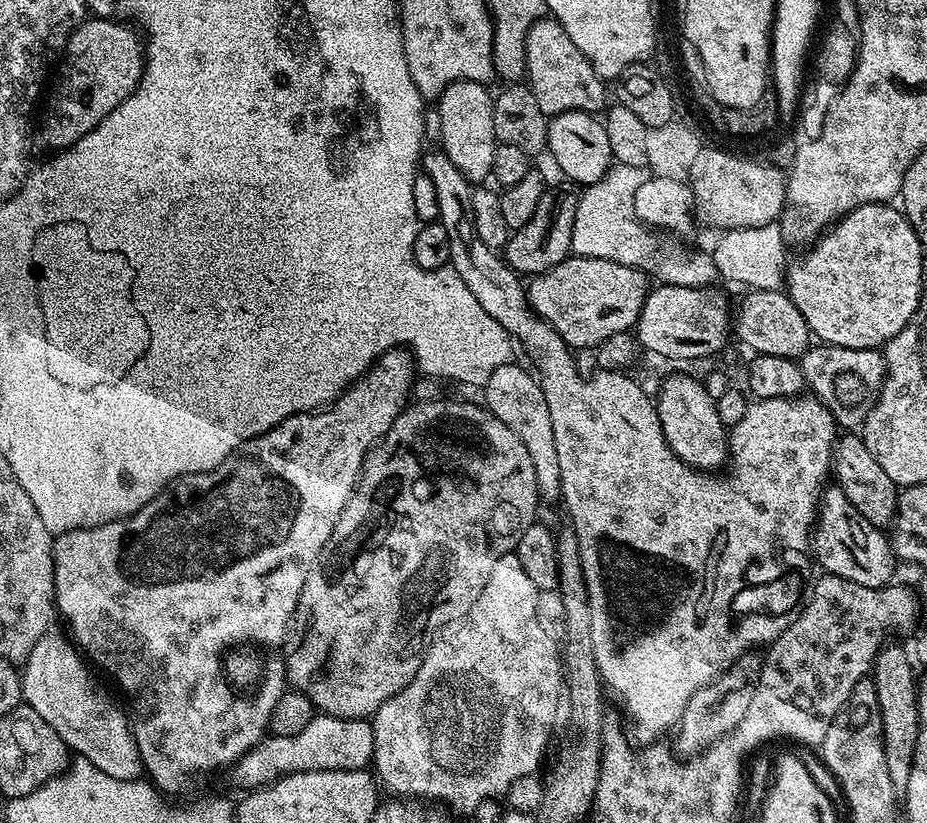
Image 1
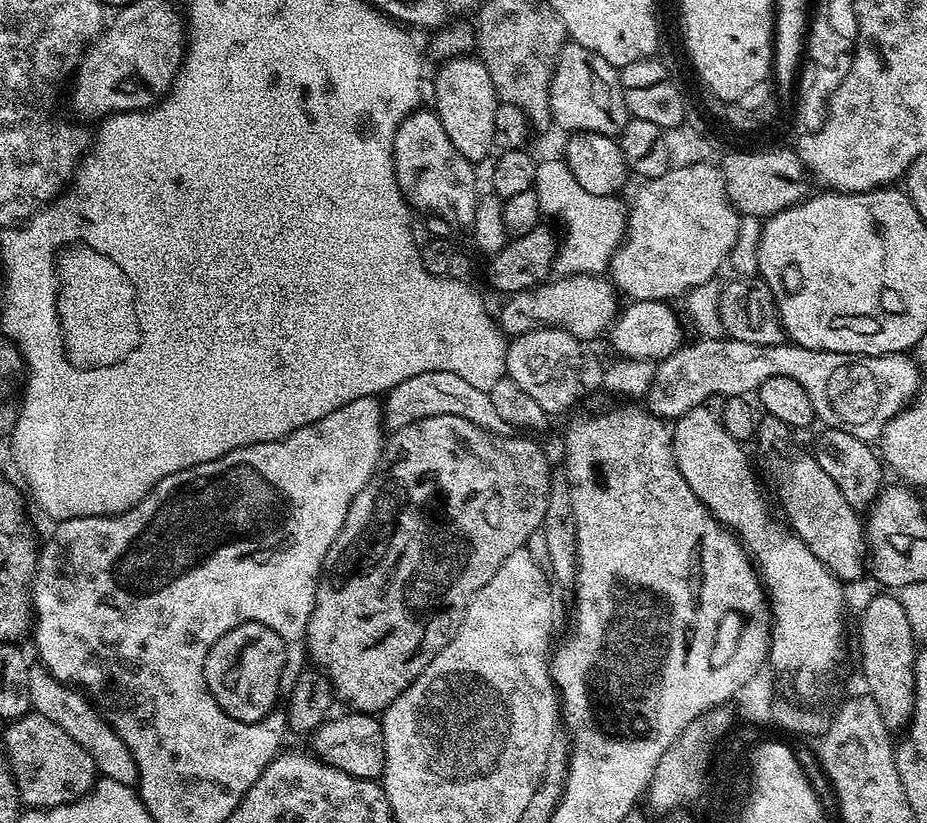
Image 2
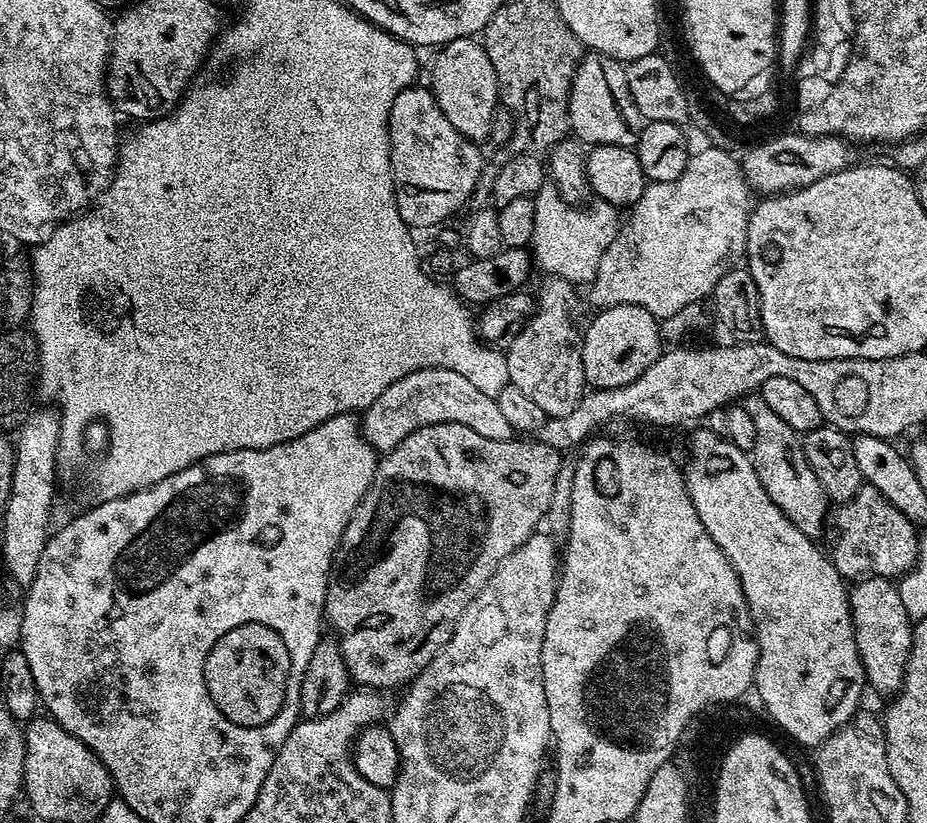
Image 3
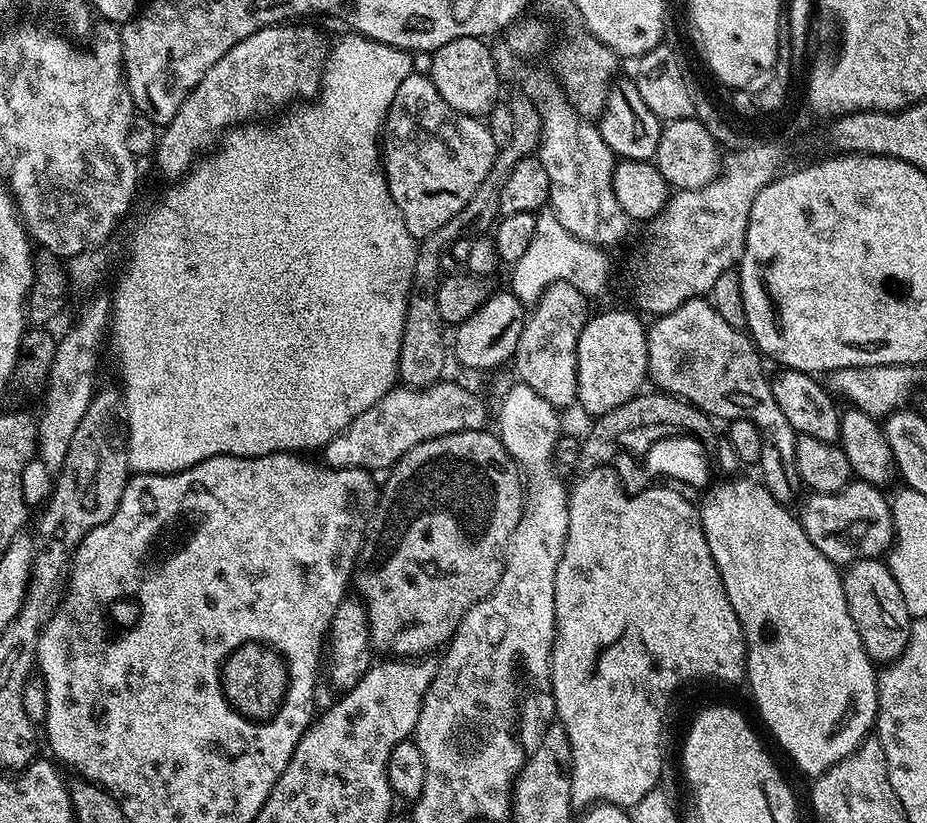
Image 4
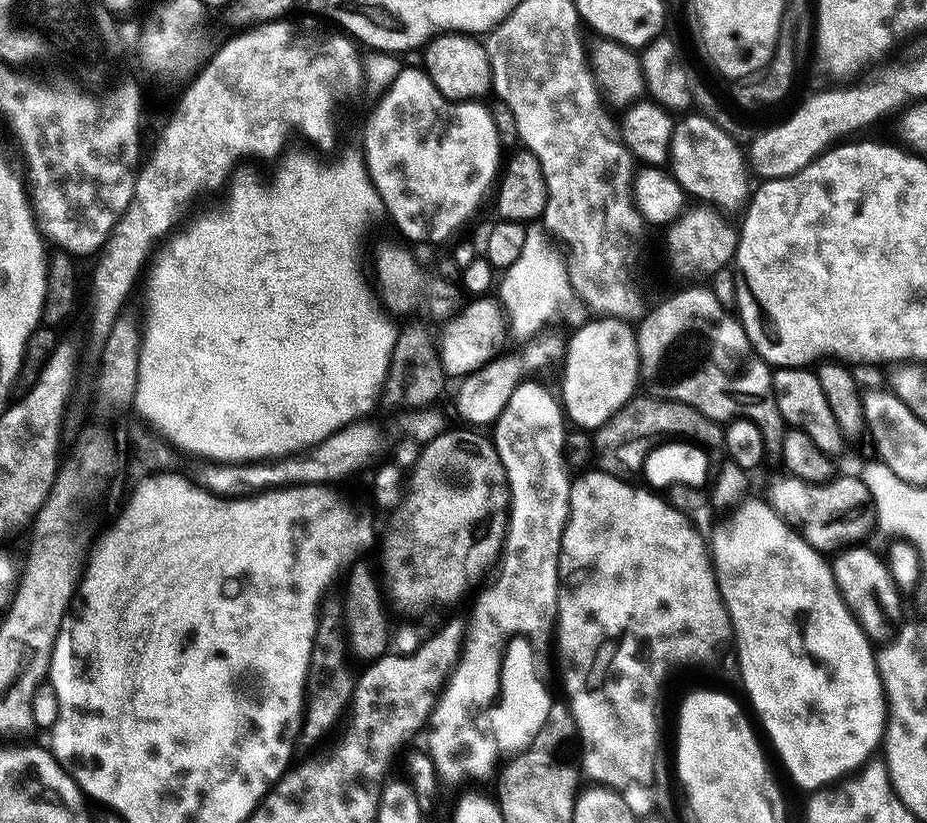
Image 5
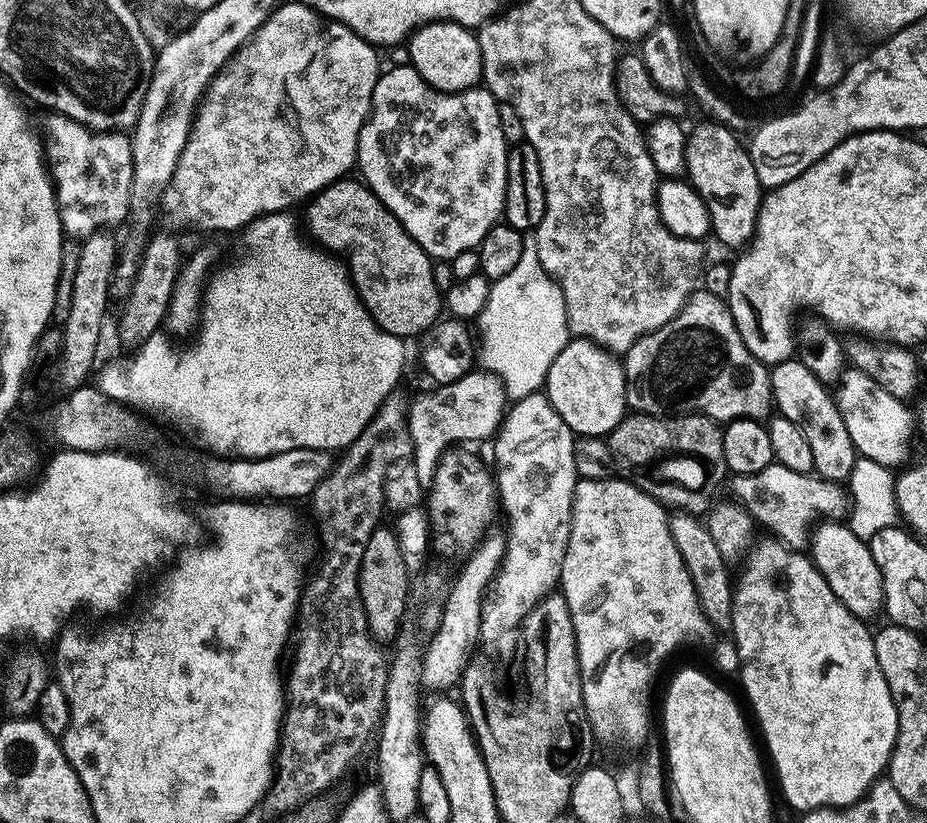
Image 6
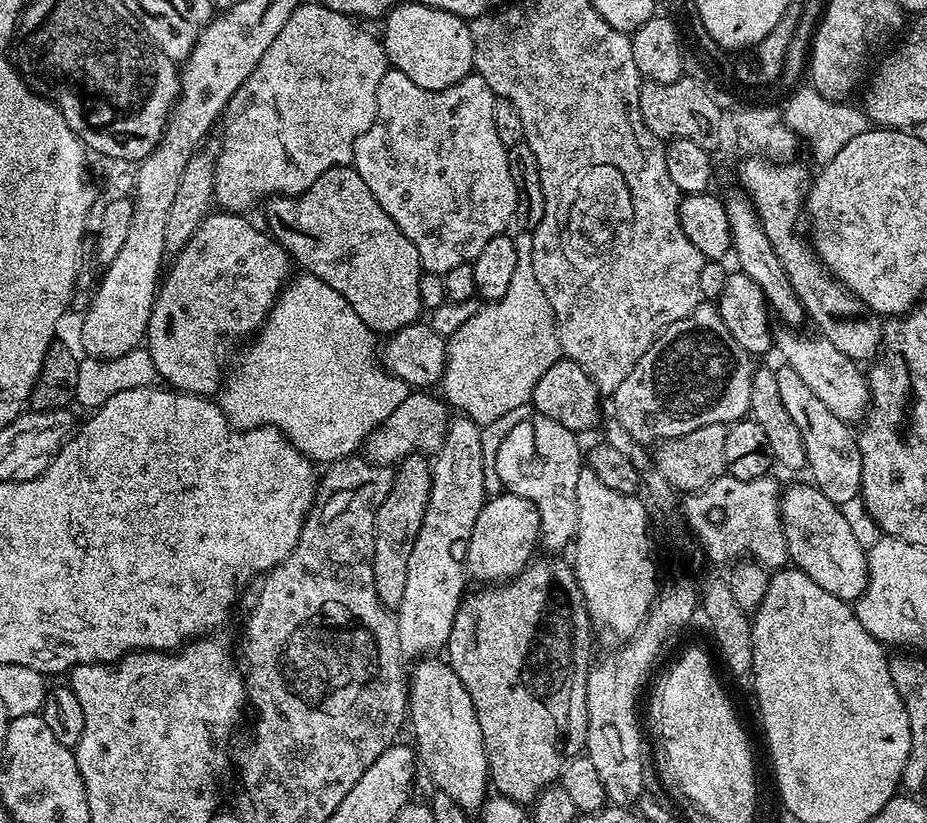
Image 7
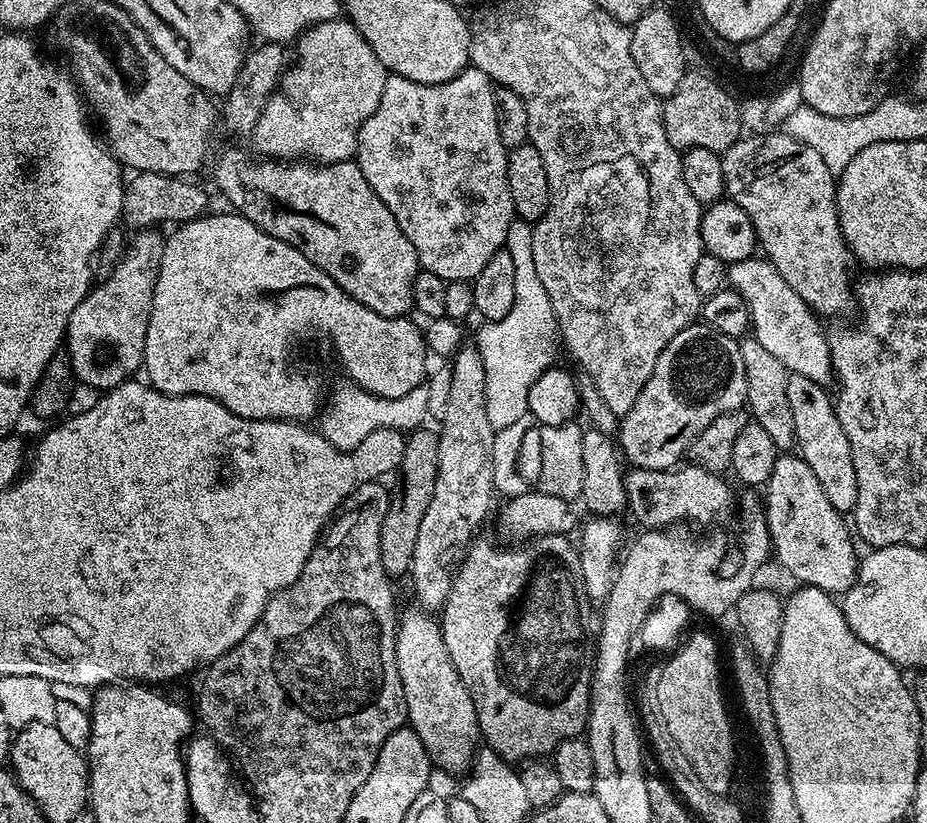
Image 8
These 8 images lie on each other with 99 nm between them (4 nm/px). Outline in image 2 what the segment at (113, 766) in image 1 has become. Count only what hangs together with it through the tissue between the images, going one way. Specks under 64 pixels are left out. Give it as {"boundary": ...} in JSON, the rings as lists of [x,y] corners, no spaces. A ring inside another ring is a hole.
{"boundary":[[[33,666],[30,670],[30,698],[34,711],[50,718],[54,726],[62,726],[62,730],[66,730],[66,734],[70,734],[70,738],[74,738],[74,742],[78,742],[78,746],[82,746],[82,750],[86,750],[86,754],[94,758],[97,773],[103,779],[129,786],[139,781],[138,762],[134,762],[134,754],[130,754],[126,742],[122,742],[120,735],[81,689],[63,684],[43,666]]]}

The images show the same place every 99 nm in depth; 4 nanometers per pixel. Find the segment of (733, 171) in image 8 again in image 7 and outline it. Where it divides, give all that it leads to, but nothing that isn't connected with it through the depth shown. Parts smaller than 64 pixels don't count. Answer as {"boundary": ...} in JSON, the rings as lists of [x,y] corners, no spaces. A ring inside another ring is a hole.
{"boundary":[[[749,155],[747,158],[741,159],[740,161],[740,184],[739,187],[743,189],[747,195],[752,198],[752,205],[754,206],[754,210],[758,214],[758,218],[762,222],[762,230],[766,230],[766,238],[770,238],[770,246],[774,246],[774,254],[778,254],[778,262],[782,262],[782,270],[786,270],[786,274],[790,278],[790,286],[794,286],[794,294],[798,299],[802,302],[804,306],[805,313],[810,320],[813,320],[816,323],[815,331],[819,333],[819,335],[824,336],[830,343],[834,345],[838,350],[842,350],[842,354],[846,354],[851,360],[855,360],[857,362],[865,362],[864,360],[868,360],[867,362],[872,362],[879,357],[882,351],[882,320],[881,317],[877,316],[872,309],[868,308],[865,304],[857,298],[852,291],[845,286],[843,282],[837,280],[835,276],[833,276],[831,270],[827,268],[820,261],[820,255],[816,252],[815,248],[812,247],[809,237],[806,235],[805,229],[804,232],[800,229],[800,220],[802,224],[802,217],[806,212],[806,201],[808,199],[808,190],[810,187],[810,172],[808,176],[808,172],[806,169],[800,165],[800,162],[773,162],[771,159],[765,158],[763,155]]]}

